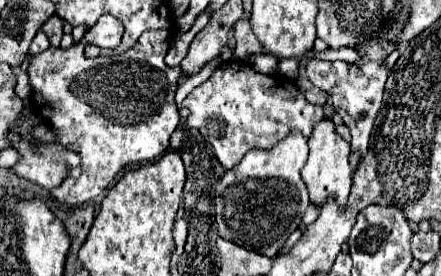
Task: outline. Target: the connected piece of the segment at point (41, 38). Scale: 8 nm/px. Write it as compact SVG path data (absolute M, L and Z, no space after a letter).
M38 31L38 33L36 33L36 37L34 37L34 41L32 41L32 47L30 47L30 53L38 55L38 53L46 51L48 47L50 47L50 41L48 41L46 33L44 33L44 31Z

